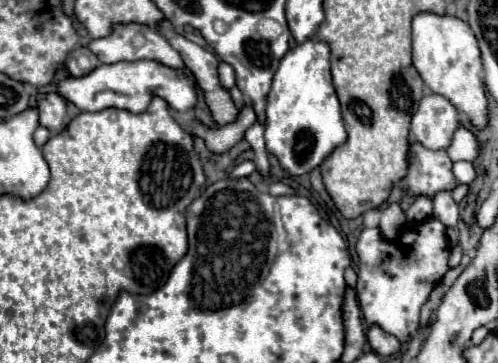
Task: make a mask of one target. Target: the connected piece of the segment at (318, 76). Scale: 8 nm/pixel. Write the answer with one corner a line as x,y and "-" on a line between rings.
310,38
288,50
274,74
266,102
266,150
278,158
284,172
302,176
318,168
336,146
346,142
346,138
348,134
342,124
340,104
330,76
330,48

